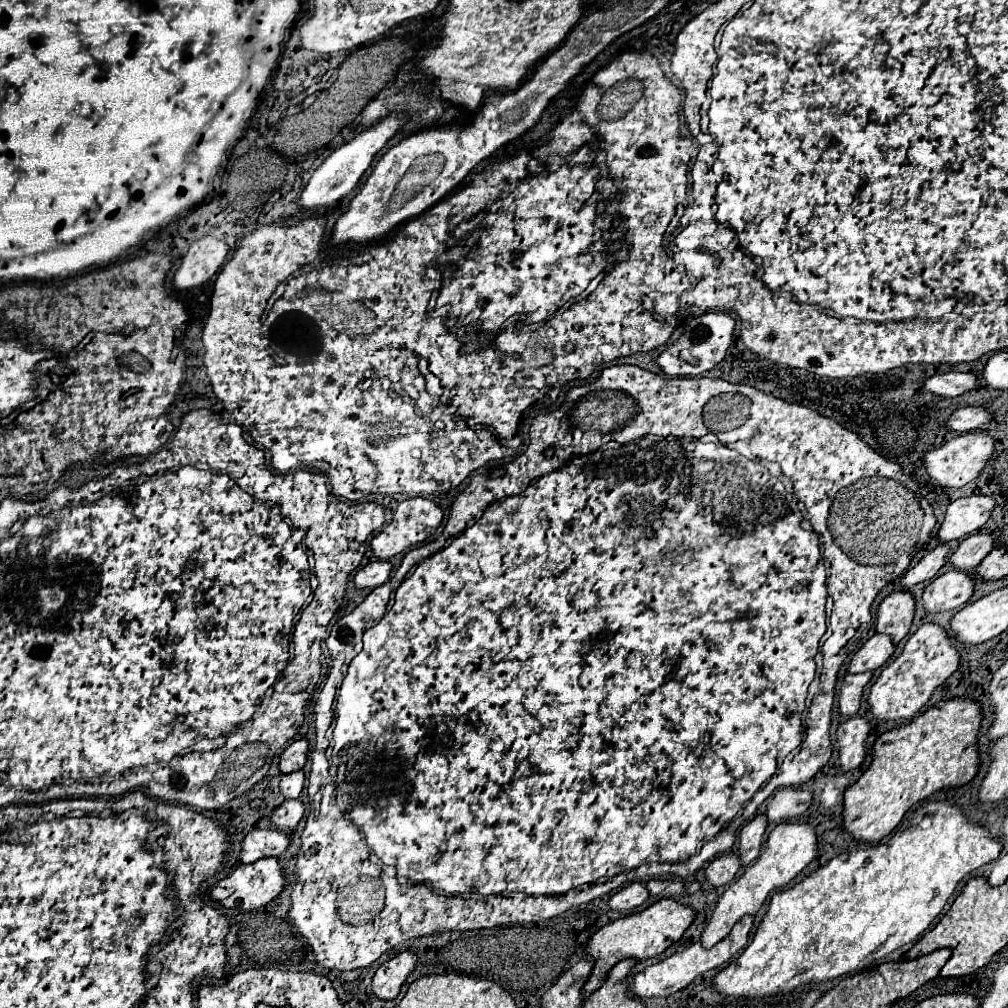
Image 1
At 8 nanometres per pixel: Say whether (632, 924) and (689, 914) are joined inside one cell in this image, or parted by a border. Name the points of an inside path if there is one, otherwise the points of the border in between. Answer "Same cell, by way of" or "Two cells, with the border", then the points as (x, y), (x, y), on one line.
Same cell, by way of (642, 923)

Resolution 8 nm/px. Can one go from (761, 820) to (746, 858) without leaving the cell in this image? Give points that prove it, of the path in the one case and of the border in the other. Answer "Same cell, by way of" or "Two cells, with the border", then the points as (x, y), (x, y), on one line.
Same cell, by way of (742, 851)

